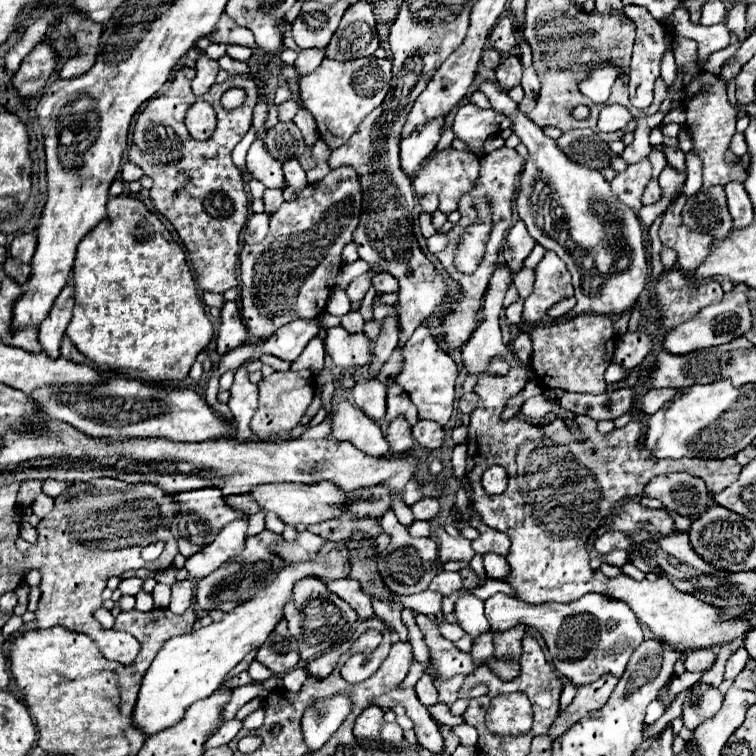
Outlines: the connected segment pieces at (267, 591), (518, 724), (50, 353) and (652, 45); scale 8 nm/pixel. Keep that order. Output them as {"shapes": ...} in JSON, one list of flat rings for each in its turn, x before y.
{"shapes":[[[328,542,314,562,288,562,286,568,280,570,280,576,268,588,264,588,264,592,258,592,252,600,240,604,240,608,234,608,232,612,224,614,220,622,212,622,206,628,170,638,152,660,148,672,144,674,138,692,138,702,132,712,132,726,140,730,144,736,152,736,162,732,164,728,176,726,184,718,184,712,190,704,208,698,212,692,216,692,222,686,228,672,250,650,266,642,268,634,282,618,284,604,292,598,294,580,300,580,304,576,316,576,328,582,336,578,346,578,346,574,348,552,344,542]],[[524,692,498,696,488,714,486,726,496,736,520,736,528,734,532,726,532,708]],[[66,284,64,290,60,292,60,296,56,298,48,318,44,320,44,324,40,326,40,332,38,332,38,342,44,350,44,354,52,360,56,360,60,356,60,342,64,338,64,330,70,322,70,316,72,316,72,306,74,306,74,300,72,300,72,284]],[[624,6,622,12,636,22,636,44,634,44,634,54,630,60,630,102,640,110,646,110,653,101,654,80,660,76,660,58,666,50,666,32,668,26,652,18,652,14,642,8,642,6]]]}

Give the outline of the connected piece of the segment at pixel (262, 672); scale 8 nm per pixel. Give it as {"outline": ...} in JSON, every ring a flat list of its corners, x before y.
{"outline":[[254,660,254,662,250,664,248,674,250,674,250,678,252,678,252,680,266,680,266,678,270,678,270,676,272,676,272,672,270,672,268,668,264,668,258,660]]}

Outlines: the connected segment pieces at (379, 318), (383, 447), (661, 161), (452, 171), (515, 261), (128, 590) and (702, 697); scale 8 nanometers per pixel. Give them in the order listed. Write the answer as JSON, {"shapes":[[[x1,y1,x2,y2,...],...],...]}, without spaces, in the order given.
{"shapes":[[[376,292,376,296,374,296,374,322,376,324,380,324,380,326,384,326,384,322,386,322,386,318,392,314,392,312,396,312,396,308,392,306,392,304,386,304,384,300,382,300,382,292]],[[348,400,334,410,332,434,336,440,346,440,370,456,386,456,388,452,388,442,380,426]],[[650,152,648,160,652,164,652,178,656,178,662,172,662,168,666,166,666,156,662,152]],[[446,148,442,152,436,152,430,158,430,162,420,168,416,178,412,180,412,186,414,186,414,190,420,198,426,196,426,194,436,194,440,198,438,210,442,210,444,214,450,214,458,208,460,198,466,192,472,190,472,186,478,178,478,170,480,170,480,162,476,155,471,152,458,151,454,148]],[[518,220,510,228,506,242,504,242,504,260,506,260,506,264,510,266,512,272,518,272,522,268,524,258,532,252,534,246,536,246,536,240,528,234,524,222]],[[134,576,134,578,126,578,126,580,122,580,118,588,120,588,122,594,132,594,132,596,134,596,134,594,138,594,138,592,142,590,142,584,144,584,144,580,140,580,140,578]],[[704,684,694,688,684,702,684,712,682,712,684,726,688,730,696,730,702,722,714,718,716,712,720,712,720,706,722,706,722,694,716,688]]]}

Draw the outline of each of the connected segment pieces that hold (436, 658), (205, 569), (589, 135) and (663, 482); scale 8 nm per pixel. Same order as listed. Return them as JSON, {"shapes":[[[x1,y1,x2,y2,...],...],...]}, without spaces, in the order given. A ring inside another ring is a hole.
{"shapes":[[[420,612,414,614,414,620,424,634,424,642,430,650,430,666,434,668,434,678,438,682,444,682,458,674,474,672,476,662,472,660,472,656,456,650,454,644,440,634,438,624,434,620]],[[238,518,224,526,212,544,208,544,204,550,190,556,184,564,190,578,204,578,212,574,216,568,226,564,230,558,236,558,244,550,246,542,246,530,248,530,248,518]],[[588,128,570,130,570,132,562,134,556,140,556,144,572,162,586,166,586,168,602,170,614,160,608,144,604,140,600,140,600,136],[586,140,594,140,594,142,586,142]],[[678,472,652,478,644,492,650,498,658,498,670,512,680,516,692,516,698,508,700,514,704,514,712,500,702,478]]]}

